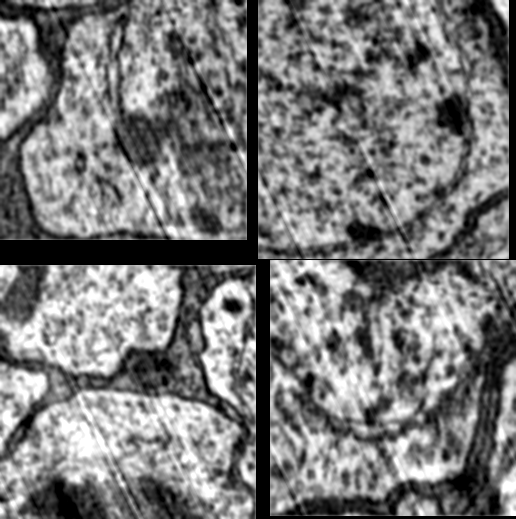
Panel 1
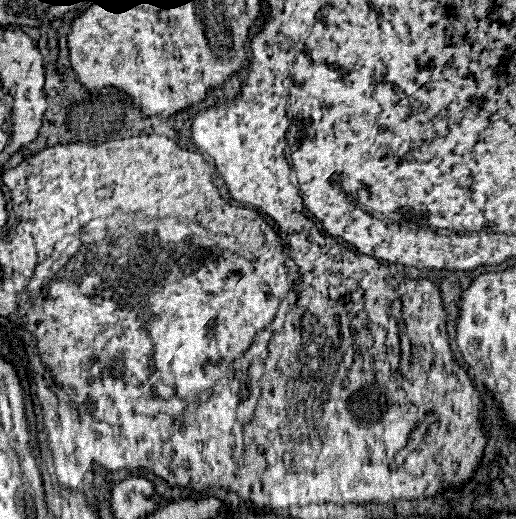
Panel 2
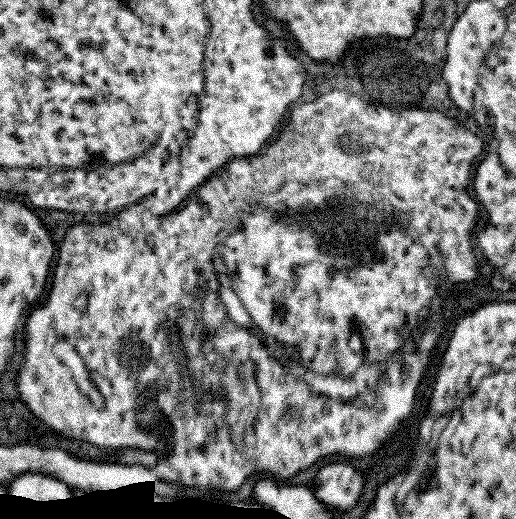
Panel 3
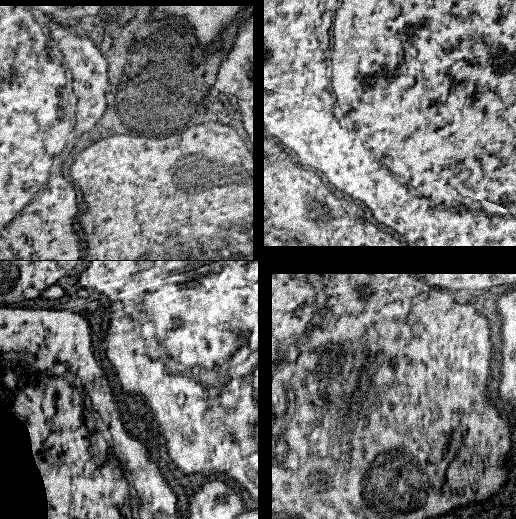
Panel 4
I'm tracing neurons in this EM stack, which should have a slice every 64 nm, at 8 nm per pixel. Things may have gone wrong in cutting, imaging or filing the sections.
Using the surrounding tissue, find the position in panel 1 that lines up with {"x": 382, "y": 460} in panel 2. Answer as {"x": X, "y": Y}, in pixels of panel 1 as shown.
{"x": 132, "y": 195}

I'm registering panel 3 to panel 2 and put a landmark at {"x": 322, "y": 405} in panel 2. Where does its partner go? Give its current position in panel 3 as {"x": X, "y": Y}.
{"x": 170, "y": 382}

